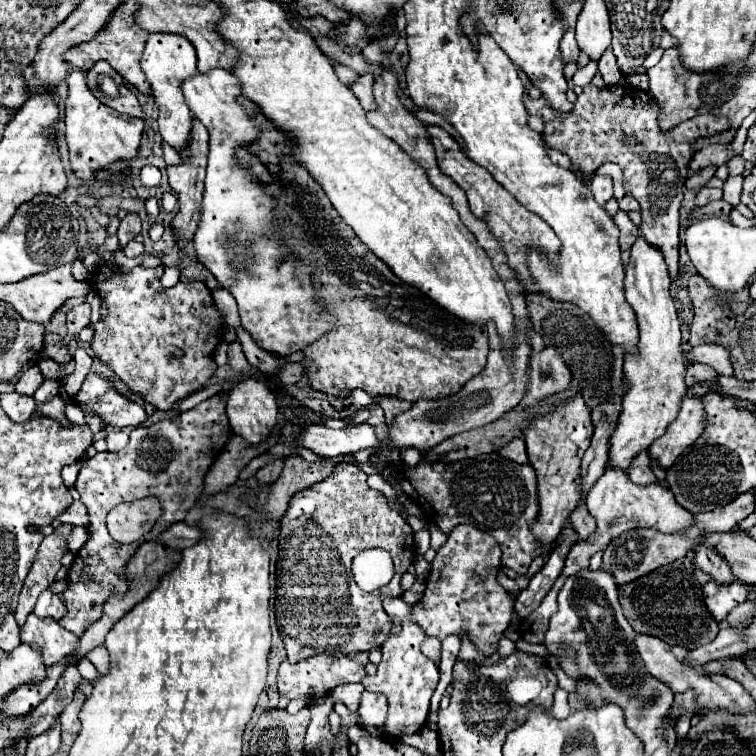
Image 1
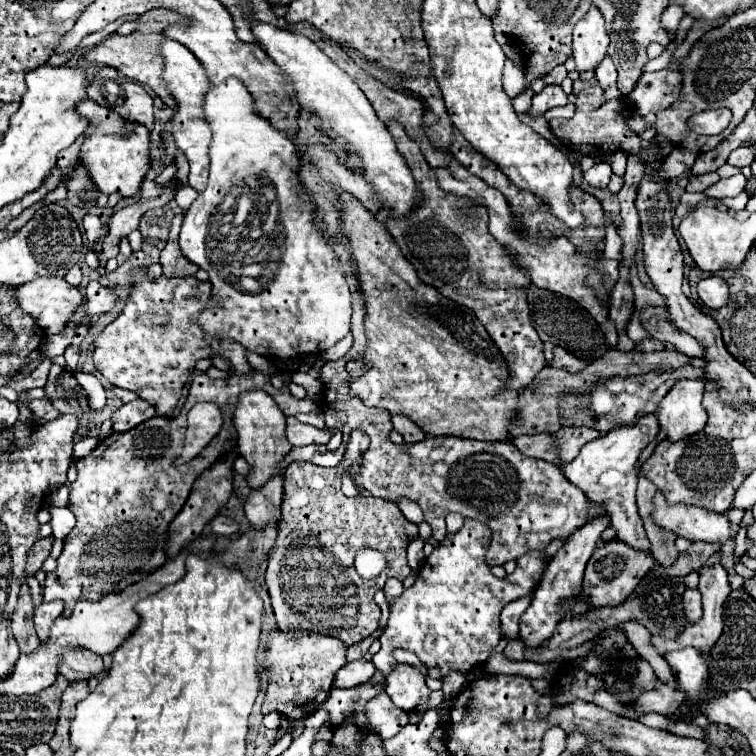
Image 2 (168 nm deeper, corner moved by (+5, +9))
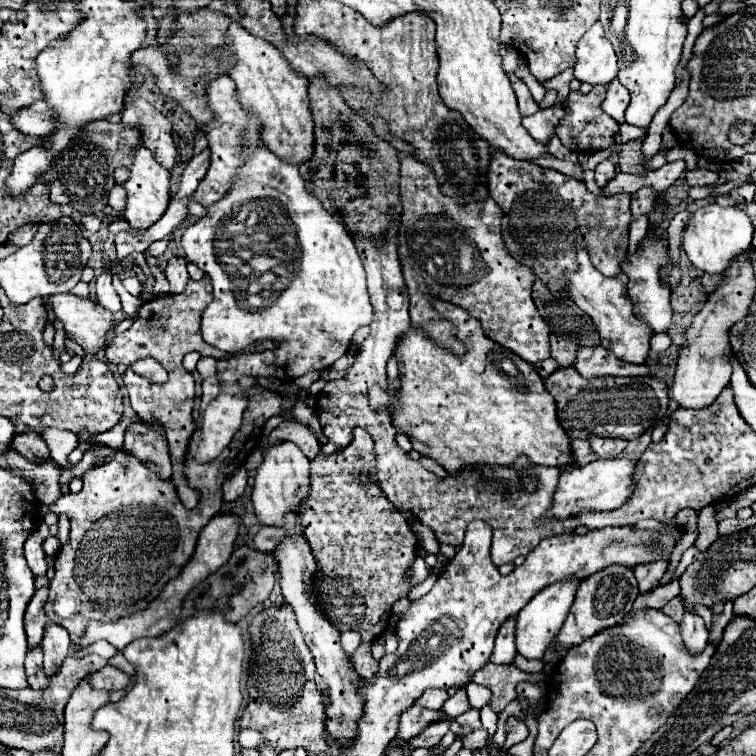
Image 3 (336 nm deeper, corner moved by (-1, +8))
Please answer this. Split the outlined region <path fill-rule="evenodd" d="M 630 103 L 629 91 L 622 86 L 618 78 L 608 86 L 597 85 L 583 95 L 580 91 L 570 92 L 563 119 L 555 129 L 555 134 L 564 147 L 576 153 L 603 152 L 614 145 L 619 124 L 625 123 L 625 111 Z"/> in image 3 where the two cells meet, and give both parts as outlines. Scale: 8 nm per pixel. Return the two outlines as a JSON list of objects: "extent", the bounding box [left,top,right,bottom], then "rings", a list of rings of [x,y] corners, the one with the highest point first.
[{"extent":[601,78,630,124],"rings":[[[618,78],[608,84],[605,99],[601,107],[606,114],[615,119],[618,124],[625,123],[625,111],[630,103],[629,91],[622,86]]]},{"extent":[555,85,619,154],"rings":[[[597,85],[587,95],[583,95],[580,91],[568,94],[565,115],[555,129],[555,134],[564,147],[568,147],[568,149],[572,149],[572,151],[579,154],[603,152],[603,150],[614,145],[614,138],[619,130],[619,124],[602,110],[601,105],[604,102],[606,90],[607,86]]]}]

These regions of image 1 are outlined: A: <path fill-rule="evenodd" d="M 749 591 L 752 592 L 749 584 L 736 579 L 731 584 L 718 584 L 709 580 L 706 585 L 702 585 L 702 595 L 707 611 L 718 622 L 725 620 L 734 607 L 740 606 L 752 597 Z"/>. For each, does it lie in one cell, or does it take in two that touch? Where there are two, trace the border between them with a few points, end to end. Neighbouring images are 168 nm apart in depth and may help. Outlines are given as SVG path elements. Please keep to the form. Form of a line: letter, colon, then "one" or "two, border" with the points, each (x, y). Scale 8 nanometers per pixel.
A: one

